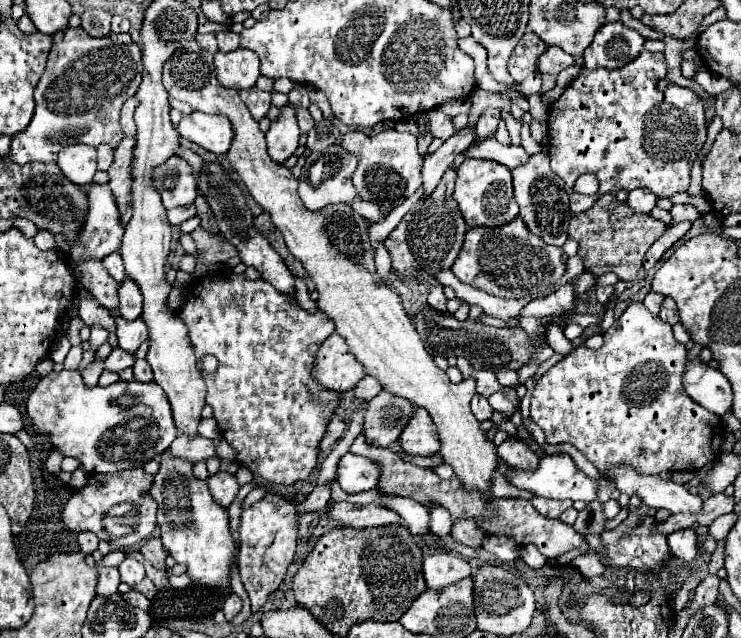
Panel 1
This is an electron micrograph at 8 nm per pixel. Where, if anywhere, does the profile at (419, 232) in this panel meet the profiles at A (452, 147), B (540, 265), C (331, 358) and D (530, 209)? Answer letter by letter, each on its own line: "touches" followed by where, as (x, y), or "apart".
A: touches (439, 181)
B: touches (460, 248)
C: apart
D: apart

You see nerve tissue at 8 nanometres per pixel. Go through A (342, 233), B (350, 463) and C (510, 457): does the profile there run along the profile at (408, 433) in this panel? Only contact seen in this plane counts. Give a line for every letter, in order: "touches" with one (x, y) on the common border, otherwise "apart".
A: touches (432, 423)
B: apart
C: apart

